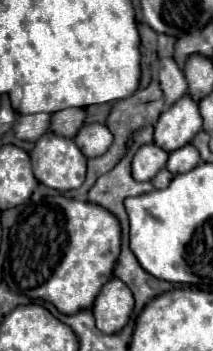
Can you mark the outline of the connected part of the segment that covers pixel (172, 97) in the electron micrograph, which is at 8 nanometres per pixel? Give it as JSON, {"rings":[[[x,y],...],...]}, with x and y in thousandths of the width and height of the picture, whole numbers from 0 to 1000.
{"rings":[[[751,165],[751,245],[770,262],[779,302],[808,302],[873,268],[883,234],[854,199],[826,188],[817,165]]]}

